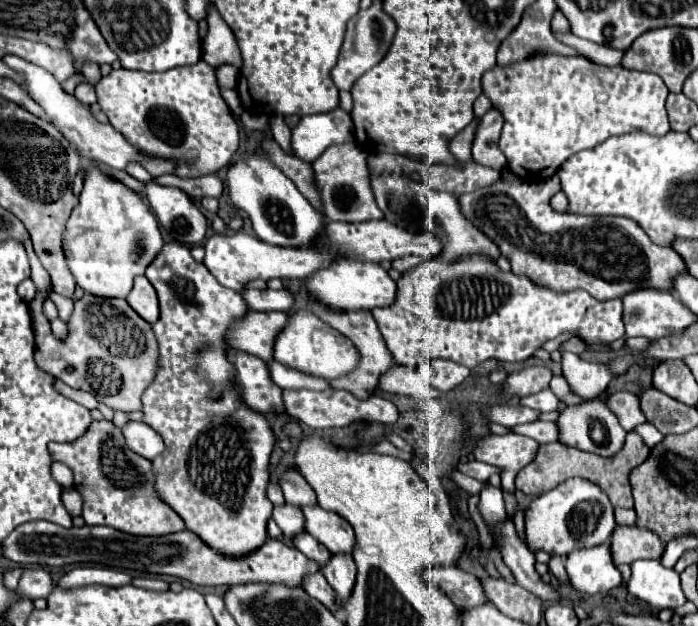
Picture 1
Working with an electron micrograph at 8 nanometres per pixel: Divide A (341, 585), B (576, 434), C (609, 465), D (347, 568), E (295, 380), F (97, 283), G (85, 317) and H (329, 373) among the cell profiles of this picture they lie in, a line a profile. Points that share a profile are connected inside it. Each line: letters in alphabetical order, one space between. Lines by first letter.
A D
B
C
E
F
G
H

